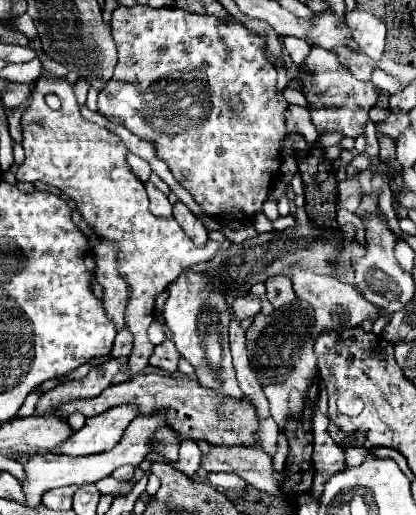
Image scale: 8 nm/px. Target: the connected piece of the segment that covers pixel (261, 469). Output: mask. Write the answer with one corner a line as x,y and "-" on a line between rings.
211,448
209,454
203,456
201,466
207,472
231,472
241,476
245,482
255,486
257,490
269,492
273,496
281,494
281,474
273,468
273,458
263,450
245,450
237,448

